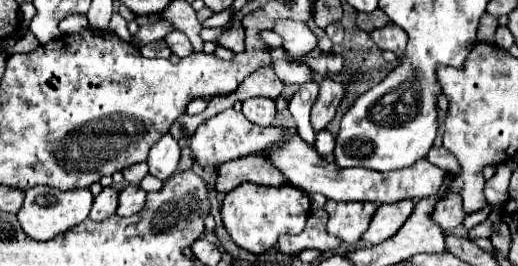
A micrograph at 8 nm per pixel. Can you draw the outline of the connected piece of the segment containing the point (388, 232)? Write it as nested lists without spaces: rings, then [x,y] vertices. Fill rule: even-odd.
[[[398,201],[396,205],[380,205],[376,209],[376,217],[372,217],[372,225],[368,227],[368,233],[364,233],[364,241],[370,245],[378,245],[386,239],[390,239],[410,217],[414,209],[414,201]]]

